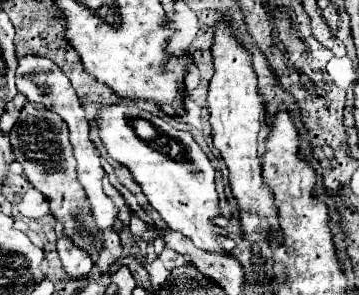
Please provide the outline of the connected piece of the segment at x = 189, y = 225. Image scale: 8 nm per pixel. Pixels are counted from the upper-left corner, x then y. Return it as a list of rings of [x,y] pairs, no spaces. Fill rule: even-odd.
[[[111,105],[97,115],[97,121],[101,127],[99,135],[103,139],[105,149],[117,163],[129,167],[129,171],[133,173],[133,179],[141,185],[151,207],[161,213],[169,229],[183,233],[199,249],[231,255],[231,251],[227,251],[221,241],[225,235],[213,231],[213,221],[219,217],[215,169],[209,157],[191,137],[191,133],[177,131],[161,117],[155,117],[135,105]],[[137,119],[145,119],[153,125],[155,129],[153,139],[141,139],[135,133],[135,127],[131,121],[137,121]]]

